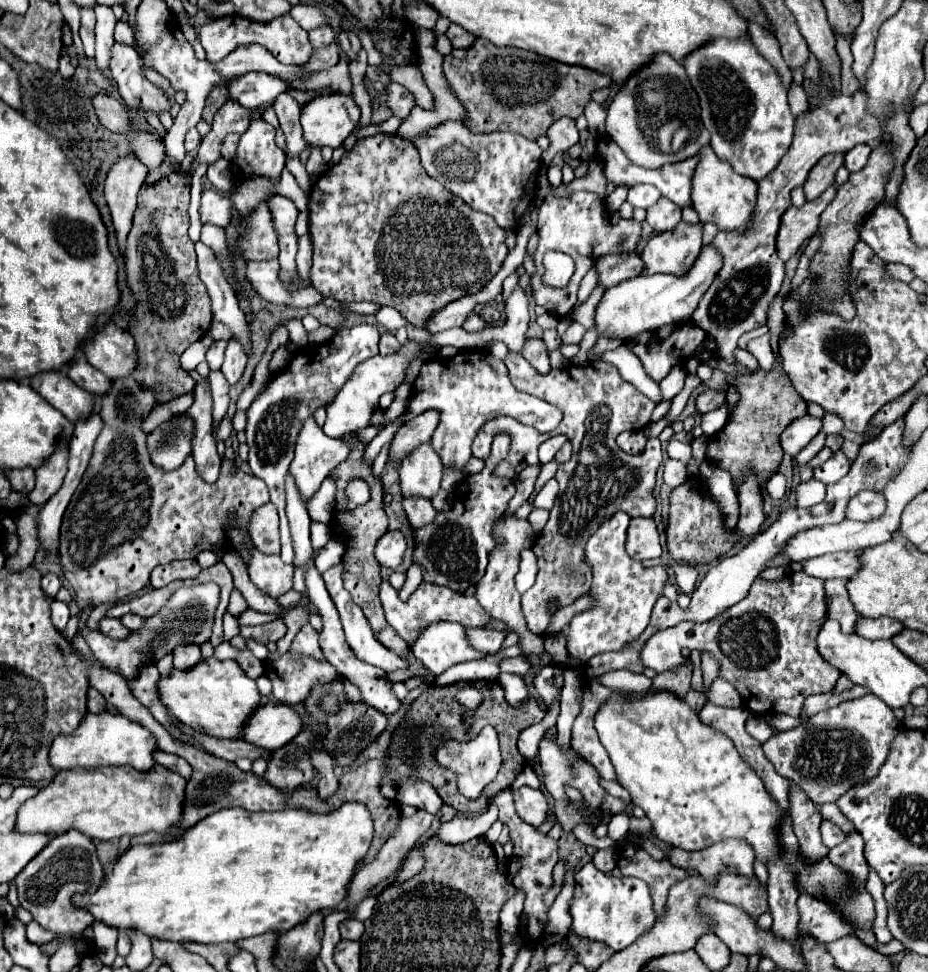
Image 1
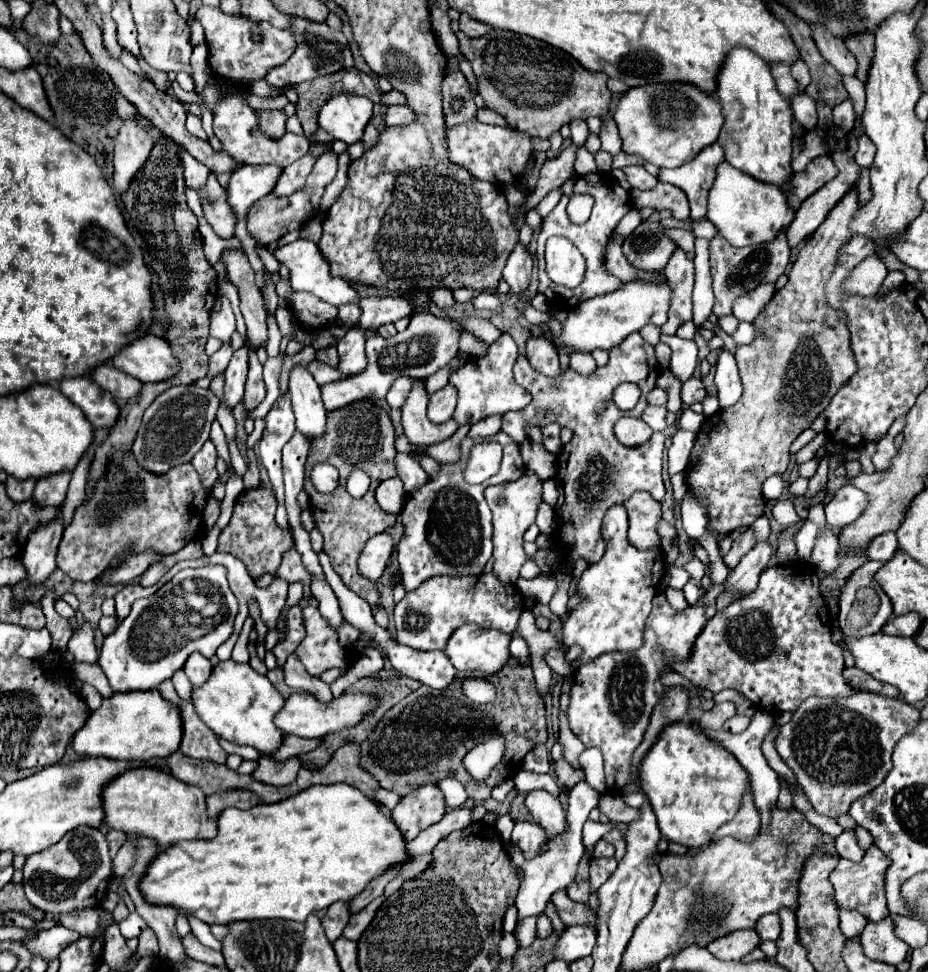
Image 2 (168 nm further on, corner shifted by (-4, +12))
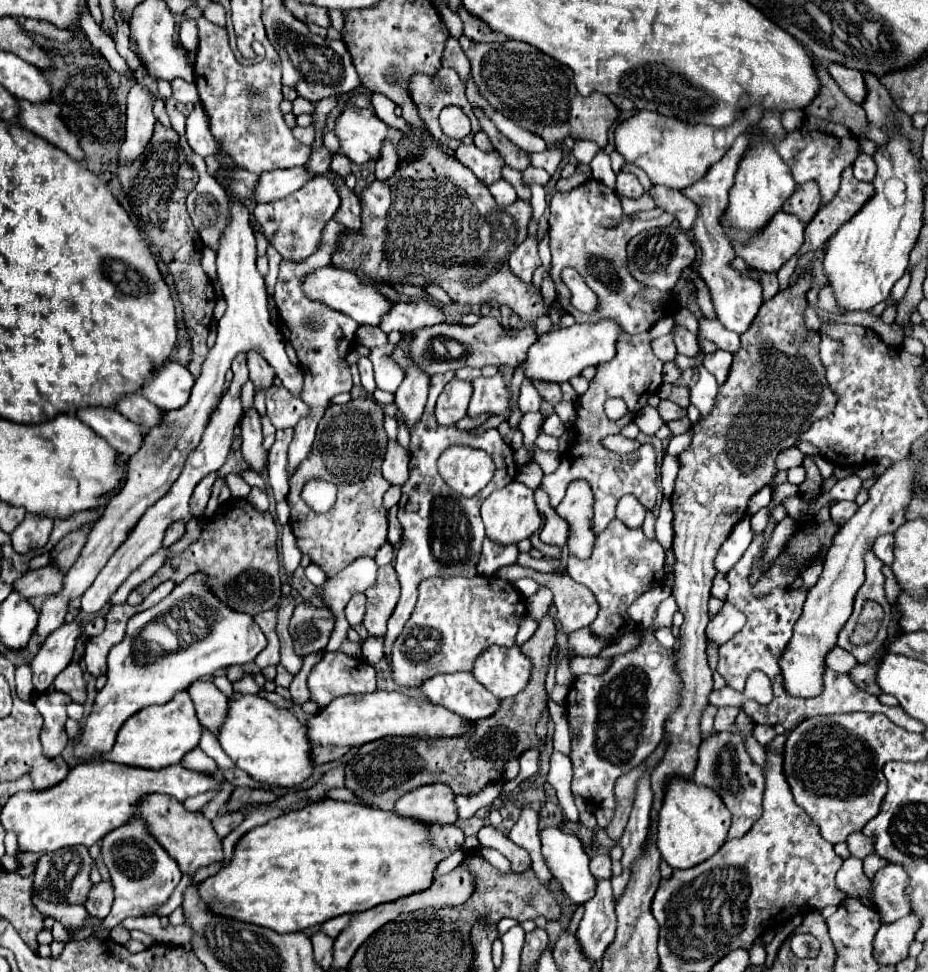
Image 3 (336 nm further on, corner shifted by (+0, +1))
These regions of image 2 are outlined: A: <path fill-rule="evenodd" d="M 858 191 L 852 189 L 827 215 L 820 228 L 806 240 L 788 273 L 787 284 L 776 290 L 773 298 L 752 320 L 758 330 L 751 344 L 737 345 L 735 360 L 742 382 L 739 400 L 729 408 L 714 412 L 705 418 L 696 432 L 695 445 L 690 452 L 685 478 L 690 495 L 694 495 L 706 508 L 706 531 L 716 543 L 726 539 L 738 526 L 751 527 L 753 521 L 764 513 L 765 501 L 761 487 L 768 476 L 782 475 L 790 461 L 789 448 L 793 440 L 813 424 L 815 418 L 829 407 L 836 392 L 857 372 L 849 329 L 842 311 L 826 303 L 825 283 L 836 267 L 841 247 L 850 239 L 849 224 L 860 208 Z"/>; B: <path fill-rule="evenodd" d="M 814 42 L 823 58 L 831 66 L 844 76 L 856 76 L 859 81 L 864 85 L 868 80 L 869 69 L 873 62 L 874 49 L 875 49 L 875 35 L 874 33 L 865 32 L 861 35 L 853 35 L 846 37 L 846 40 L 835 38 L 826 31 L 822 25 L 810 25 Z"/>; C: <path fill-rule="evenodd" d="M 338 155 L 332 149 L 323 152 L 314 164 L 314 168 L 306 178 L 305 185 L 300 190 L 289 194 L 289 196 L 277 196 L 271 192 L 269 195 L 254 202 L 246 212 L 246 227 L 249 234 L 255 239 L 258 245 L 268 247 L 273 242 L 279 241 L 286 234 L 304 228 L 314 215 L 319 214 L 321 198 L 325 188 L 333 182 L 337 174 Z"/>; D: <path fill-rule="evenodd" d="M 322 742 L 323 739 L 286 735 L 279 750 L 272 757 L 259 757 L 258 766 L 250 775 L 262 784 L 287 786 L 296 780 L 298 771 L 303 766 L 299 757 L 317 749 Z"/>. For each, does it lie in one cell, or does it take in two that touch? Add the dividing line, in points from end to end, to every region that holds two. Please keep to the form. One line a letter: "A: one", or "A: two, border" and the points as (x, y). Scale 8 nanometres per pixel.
A: one
B: two, border (845, 41), (844, 44), (857, 63), (856, 75)
C: one
D: two, border (272, 757), (278, 760), (288, 757), (299, 759)

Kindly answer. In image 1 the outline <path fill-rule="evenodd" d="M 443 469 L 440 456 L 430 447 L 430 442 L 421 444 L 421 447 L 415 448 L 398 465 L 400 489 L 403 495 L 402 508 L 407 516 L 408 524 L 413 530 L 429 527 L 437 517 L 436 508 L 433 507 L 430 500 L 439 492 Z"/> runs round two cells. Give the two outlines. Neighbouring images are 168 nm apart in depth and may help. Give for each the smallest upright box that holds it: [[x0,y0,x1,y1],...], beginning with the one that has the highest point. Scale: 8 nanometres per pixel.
[[398,442,443,500],[403,498,437,530]]

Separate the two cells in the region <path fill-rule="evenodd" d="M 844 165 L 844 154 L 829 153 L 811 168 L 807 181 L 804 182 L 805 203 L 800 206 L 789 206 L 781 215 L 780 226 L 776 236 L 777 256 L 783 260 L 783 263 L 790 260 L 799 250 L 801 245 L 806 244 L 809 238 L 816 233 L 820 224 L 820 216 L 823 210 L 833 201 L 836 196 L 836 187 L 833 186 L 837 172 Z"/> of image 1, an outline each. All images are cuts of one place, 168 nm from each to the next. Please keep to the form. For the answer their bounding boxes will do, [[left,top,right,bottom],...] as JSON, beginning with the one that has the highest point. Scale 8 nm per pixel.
[[804,153,844,201],[776,185,836,263]]

